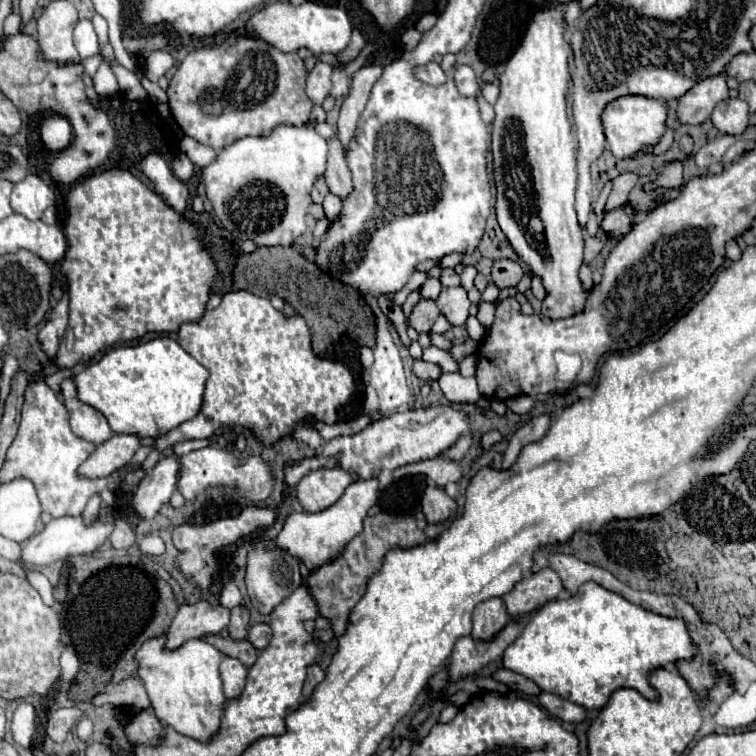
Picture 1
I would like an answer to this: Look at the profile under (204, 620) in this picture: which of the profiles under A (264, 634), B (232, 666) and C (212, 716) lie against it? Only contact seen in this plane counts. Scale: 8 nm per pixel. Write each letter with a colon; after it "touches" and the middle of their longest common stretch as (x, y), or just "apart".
A: apart
B: apart
C: touches (178, 645)

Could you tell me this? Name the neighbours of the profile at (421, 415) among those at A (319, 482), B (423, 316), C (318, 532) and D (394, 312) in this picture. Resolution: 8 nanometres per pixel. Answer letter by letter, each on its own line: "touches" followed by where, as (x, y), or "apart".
A: touches (318, 469)
B: apart
C: touches (366, 478)
D: apart

